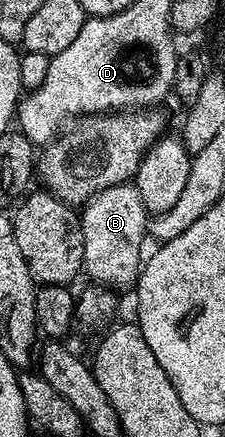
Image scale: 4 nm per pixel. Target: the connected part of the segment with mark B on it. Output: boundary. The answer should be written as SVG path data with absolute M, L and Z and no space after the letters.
M129 182L127 184L118 184L116 186L110 186L106 190L102 190L98 194L94 194L88 200L88 203L83 205L82 211L79 213L80 225L82 226L82 250L84 251L84 267L82 269L83 275L89 276L90 281L95 282L97 285L106 286L109 284L109 289L115 290L114 288L124 288L127 286L135 285L137 276L140 275L142 267L142 255L140 256L140 247L144 244L144 236L146 240L146 233L150 228L150 214L144 208L142 198L138 198L138 190L136 189L135 183Z

